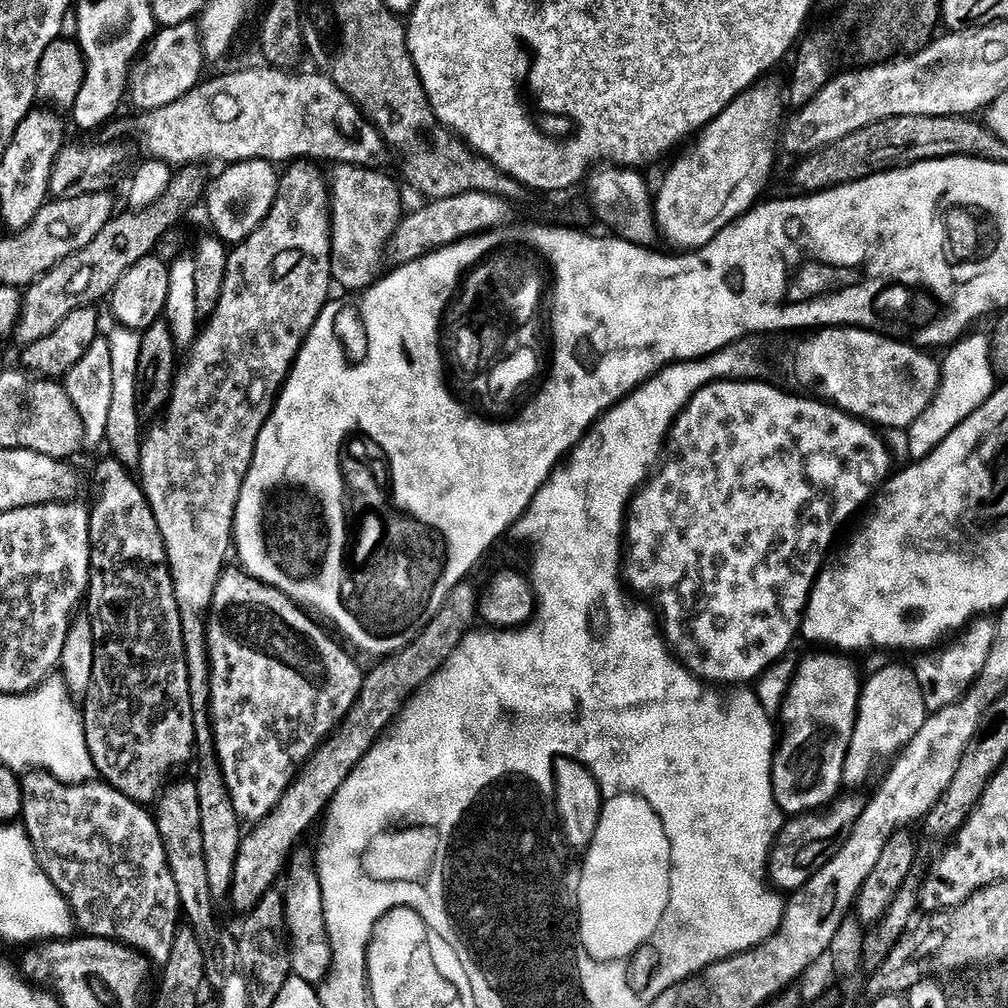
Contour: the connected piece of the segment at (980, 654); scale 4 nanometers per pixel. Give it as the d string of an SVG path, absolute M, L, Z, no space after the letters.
M977 617L967 625L965 632L960 634L961 638L951 648L934 650L921 655L924 657L919 660L918 664L916 663L915 671L930 712L959 703L963 699L965 693L972 687L973 681L985 669L986 660L992 653L993 643L996 640L997 627L997 621L993 617Z

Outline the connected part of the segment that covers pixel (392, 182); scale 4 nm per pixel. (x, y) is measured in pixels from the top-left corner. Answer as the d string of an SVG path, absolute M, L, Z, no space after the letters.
M341 165L334 168L334 184L331 183L332 194L332 267L333 283L344 289L359 294L371 288L377 280L387 275L393 268L398 268L408 264L410 261L421 258L422 255L430 253L424 243L416 246L413 252L404 253L404 248L400 243L405 242L406 236L403 231L406 216L404 218L404 208L408 214L413 214L423 208L426 200L418 189L409 186L402 187L392 176L387 176L386 171L381 169L370 169L353 167L351 165Z

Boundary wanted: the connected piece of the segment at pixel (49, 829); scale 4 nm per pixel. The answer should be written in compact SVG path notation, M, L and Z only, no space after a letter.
M34 769L27 771L21 777L22 790L24 796L22 822L32 839L37 854L41 860L41 866L45 873L51 877L56 872L171 872L169 868L169 858L165 850L165 842L158 830L157 822L153 813L143 804L134 802L133 799L126 798L117 788L109 784L93 780L80 785L65 785L59 781L53 771L49 769Z

